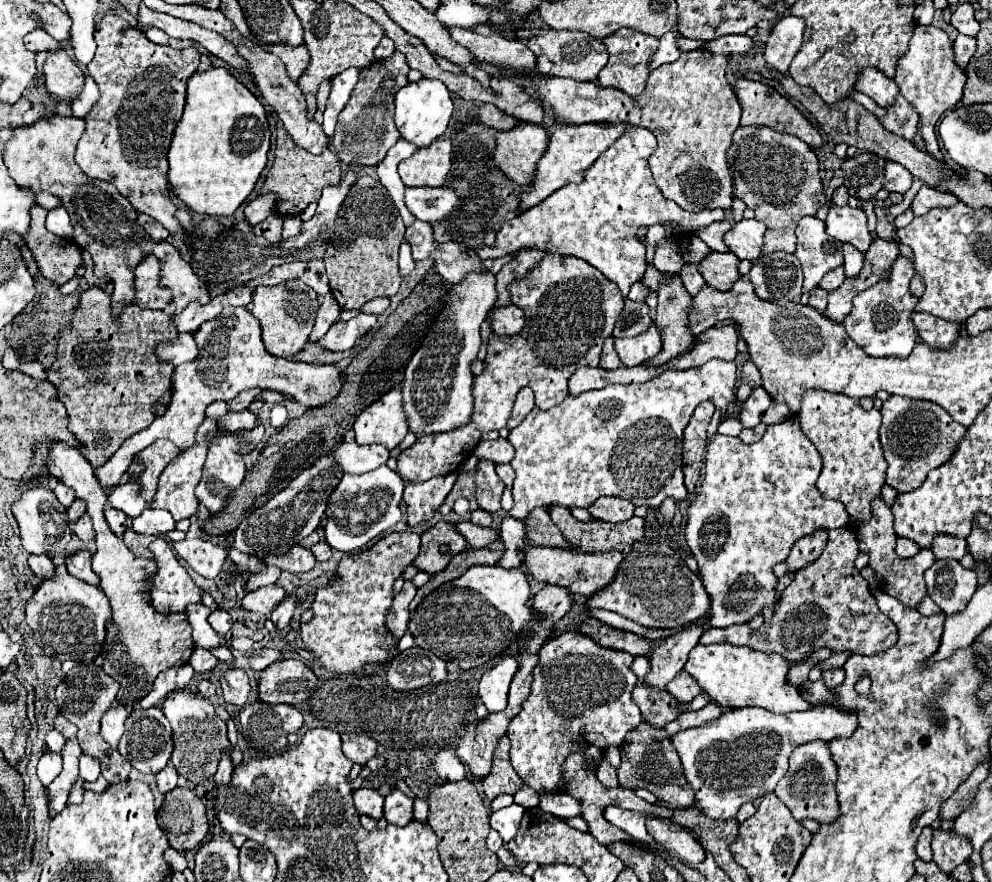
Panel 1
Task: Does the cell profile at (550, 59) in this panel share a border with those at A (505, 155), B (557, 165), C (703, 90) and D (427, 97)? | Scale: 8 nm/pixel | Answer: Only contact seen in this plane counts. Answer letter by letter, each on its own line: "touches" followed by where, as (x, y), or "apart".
A: apart
B: apart
C: touches (551, 74)
D: apart

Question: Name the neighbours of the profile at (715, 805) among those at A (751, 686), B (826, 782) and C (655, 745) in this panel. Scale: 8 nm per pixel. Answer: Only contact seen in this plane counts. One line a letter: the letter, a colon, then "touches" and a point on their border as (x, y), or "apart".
A: touches (769, 709)
B: touches (791, 754)
C: touches (683, 770)

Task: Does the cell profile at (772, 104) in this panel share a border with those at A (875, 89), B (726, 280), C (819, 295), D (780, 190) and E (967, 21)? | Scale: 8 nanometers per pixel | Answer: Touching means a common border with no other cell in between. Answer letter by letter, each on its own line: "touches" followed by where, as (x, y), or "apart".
A: apart
B: apart
C: apart
D: touches (781, 131)
E: apart

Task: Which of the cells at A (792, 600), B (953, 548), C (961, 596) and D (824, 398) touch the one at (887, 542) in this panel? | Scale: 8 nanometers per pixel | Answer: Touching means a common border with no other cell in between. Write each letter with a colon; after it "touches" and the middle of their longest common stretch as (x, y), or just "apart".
A: touches (858, 543)
B: touches (933, 553)
C: touches (924, 577)
D: touches (870, 514)

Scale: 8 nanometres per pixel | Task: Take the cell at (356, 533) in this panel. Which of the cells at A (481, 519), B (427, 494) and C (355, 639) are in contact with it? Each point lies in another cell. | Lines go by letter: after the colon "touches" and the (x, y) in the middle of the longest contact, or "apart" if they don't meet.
A: apart
B: touches (402, 492)
C: touches (356, 552)

